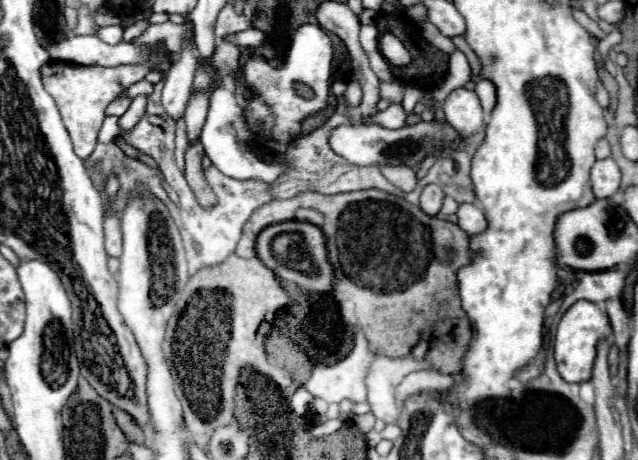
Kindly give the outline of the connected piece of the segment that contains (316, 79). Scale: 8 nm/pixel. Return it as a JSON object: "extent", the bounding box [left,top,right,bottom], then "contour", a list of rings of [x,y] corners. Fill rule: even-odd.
{"extent":[243,25,333,143],"contour":[[[301,25],[293,35],[293,43],[285,61],[279,68],[273,68],[261,57],[251,57],[243,67],[245,83],[255,91],[251,99],[247,99],[251,109],[245,109],[245,117],[249,127],[261,137],[285,139],[291,143],[301,129],[301,119],[312,115],[327,106],[332,75],[333,45],[331,39],[319,25]],[[295,83],[307,85],[313,91],[313,97],[299,97]]]}

